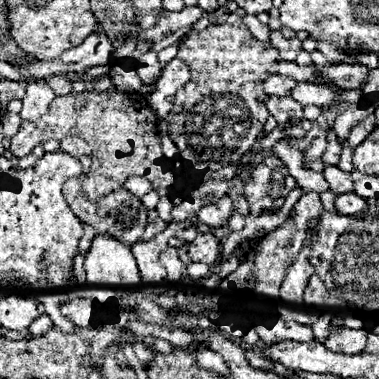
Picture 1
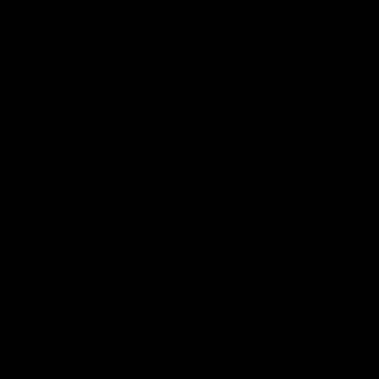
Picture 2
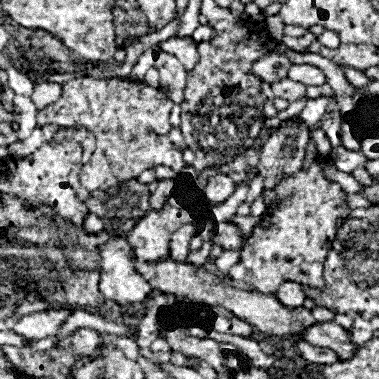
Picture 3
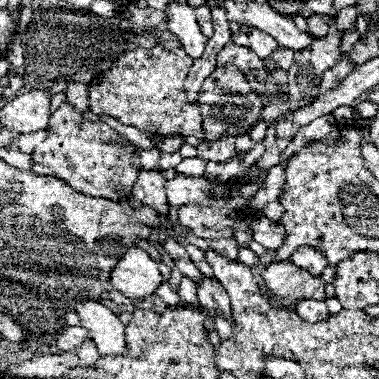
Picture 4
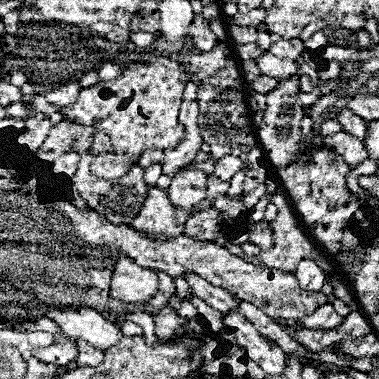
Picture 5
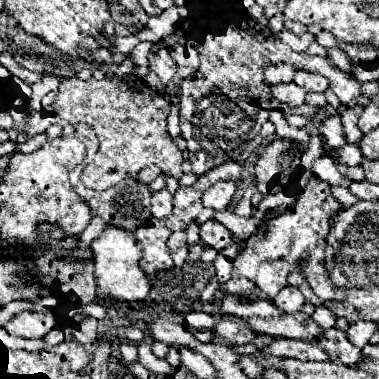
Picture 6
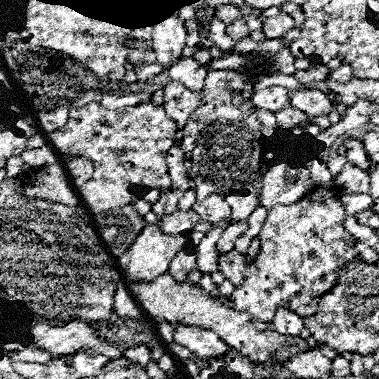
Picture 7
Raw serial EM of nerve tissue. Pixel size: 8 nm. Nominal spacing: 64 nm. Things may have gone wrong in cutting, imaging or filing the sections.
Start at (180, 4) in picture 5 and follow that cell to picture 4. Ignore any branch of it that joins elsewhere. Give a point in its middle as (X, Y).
(181, 20)

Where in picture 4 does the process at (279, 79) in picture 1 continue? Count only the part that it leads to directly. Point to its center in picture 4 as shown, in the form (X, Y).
(260, 43)

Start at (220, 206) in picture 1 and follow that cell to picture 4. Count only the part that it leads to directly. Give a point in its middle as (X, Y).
(219, 151)

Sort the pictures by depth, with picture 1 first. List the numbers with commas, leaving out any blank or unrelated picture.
1, 6, 3, 7, 5, 4

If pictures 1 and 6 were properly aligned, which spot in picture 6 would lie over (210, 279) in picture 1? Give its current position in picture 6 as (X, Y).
(216, 264)

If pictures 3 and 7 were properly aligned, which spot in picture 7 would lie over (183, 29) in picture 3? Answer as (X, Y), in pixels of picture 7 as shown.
(192, 57)

